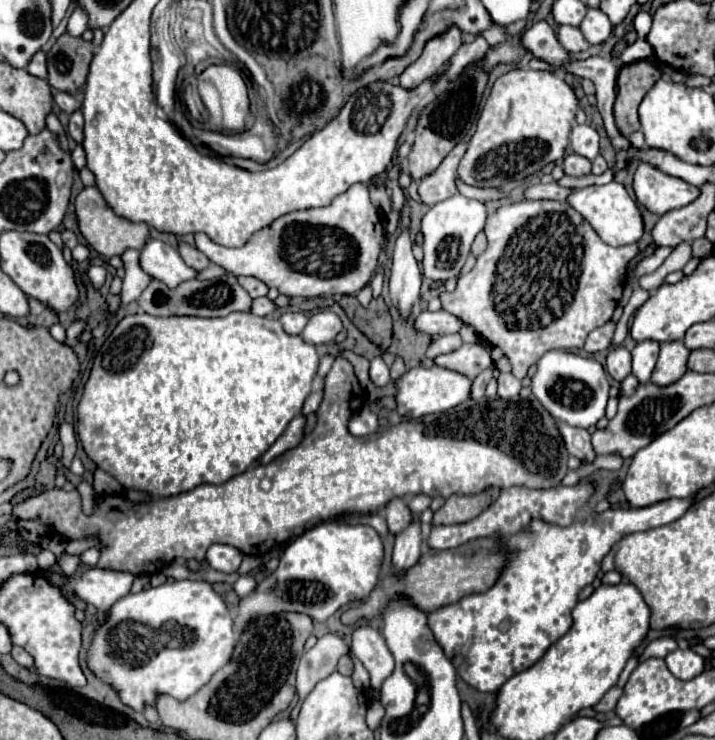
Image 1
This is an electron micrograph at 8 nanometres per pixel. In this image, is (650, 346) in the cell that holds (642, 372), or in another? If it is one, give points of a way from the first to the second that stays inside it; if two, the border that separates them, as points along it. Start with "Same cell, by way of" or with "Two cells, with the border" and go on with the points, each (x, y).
Same cell, by way of (641, 368)

